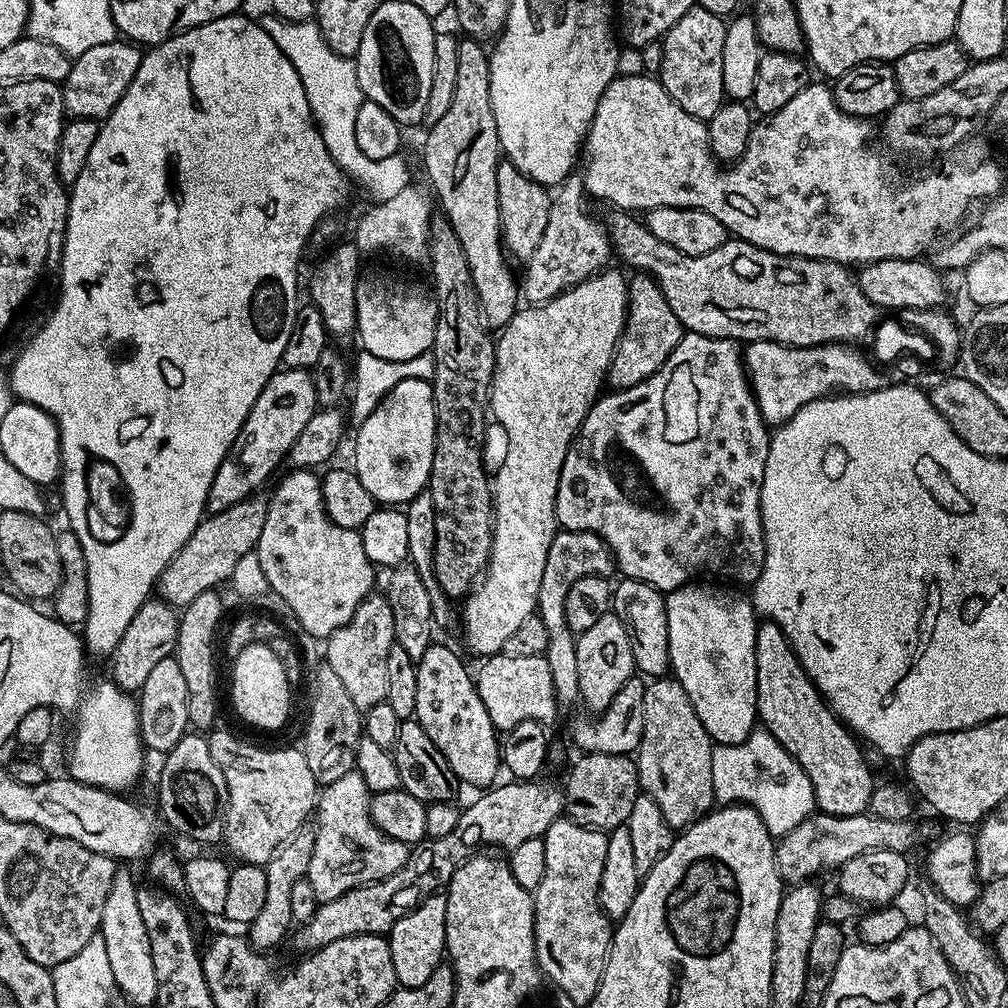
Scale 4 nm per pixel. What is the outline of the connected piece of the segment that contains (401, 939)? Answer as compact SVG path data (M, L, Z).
M444 894L428 896L413 912L398 918L392 931L387 933L390 959L394 961L394 974L399 987L422 986L422 982L426 982L426 978L430 978L430 974L434 974L434 970L445 959L447 901L447 895Z

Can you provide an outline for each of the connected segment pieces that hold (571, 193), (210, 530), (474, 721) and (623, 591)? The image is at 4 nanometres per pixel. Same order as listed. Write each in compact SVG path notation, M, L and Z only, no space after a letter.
M573 174L559 185L550 206L550 222L546 222L546 234L542 234L538 250L534 250L531 259L526 262L525 268L528 269L524 272L524 280L522 276L522 296L529 305L545 304L547 300L571 290L583 280L589 280L607 265L604 263L608 256L613 255L605 225L601 221L599 224L588 213L584 200L584 182L579 175Z
M249 498L221 512L211 513L207 518L201 520L200 525L194 530L194 534L190 534L186 546L182 546L182 550L178 550L176 557L168 563L166 570L157 580L155 591L158 593L159 599L166 601L177 610L183 610L187 604L194 602L194 598L198 598L198 594L219 589L221 587L219 584L223 580L225 583L234 574L234 566L238 566L242 554L255 549L258 538L262 534L262 526L266 522L267 513L267 499Z
M433 642L422 654L422 658L416 665L418 674L418 706L414 719L430 734L434 746L442 750L446 762L452 773L456 775L461 785L473 784L476 790L484 790L495 785L496 775L502 772L502 740L495 726L490 722L490 714L486 714L486 706L482 706L482 698L476 689L473 673L468 673L466 665L460 661L460 656L452 648L440 642Z
M621 579L612 590L611 611L615 612L622 626L626 626L626 638L630 638L630 650L634 654L636 672L648 678L660 678L670 668L670 630L666 626L664 596L641 580Z

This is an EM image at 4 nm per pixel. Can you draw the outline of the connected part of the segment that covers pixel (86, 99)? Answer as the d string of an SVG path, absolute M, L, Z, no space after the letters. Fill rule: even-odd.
M118 38L114 42L94 46L86 50L86 54L75 57L70 74L62 82L65 113L81 120L103 121L104 117L112 113L122 94L126 94L140 65L141 55L137 45Z

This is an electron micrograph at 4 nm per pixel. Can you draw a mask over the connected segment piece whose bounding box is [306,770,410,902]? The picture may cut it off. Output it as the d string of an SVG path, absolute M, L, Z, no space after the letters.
M355 770L342 774L338 782L323 785L314 809L314 827L316 830L314 854L310 854L310 866L306 879L310 882L317 901L320 902L338 898L346 894L346 890L354 890L363 884L373 884L375 880L384 880L388 876L393 876L395 872L402 870L410 851L409 845L390 838L374 823L368 787L360 773Z

